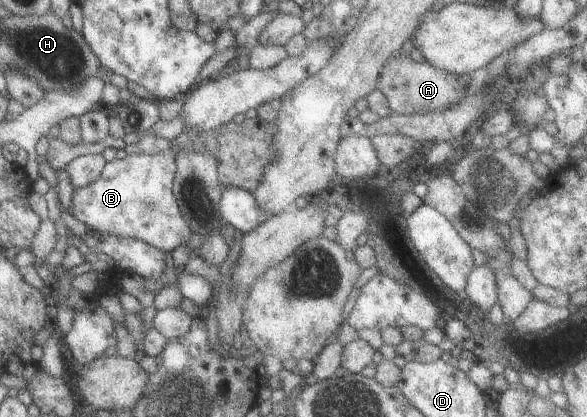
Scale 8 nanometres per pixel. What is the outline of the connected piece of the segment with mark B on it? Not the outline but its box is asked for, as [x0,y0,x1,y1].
[69,148,191,253]

